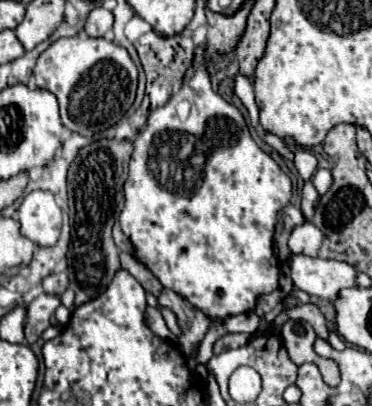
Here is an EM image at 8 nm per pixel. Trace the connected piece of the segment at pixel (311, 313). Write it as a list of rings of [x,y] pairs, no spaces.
[[[308,303],[308,305],[300,305],[300,307],[296,307],[296,309],[284,311],[282,315],[278,315],[278,317],[276,317],[276,321],[274,321],[274,323],[276,323],[278,327],[282,327],[282,325],[284,325],[284,321],[294,319],[294,317],[302,317],[302,319],[306,319],[306,321],[308,321],[308,323],[314,327],[316,335],[318,335],[320,339],[328,341],[328,327],[326,327],[324,315],[320,313],[320,309],[318,309],[316,305]]]

